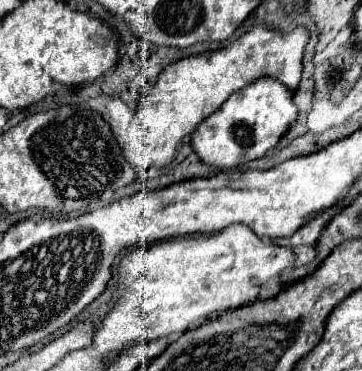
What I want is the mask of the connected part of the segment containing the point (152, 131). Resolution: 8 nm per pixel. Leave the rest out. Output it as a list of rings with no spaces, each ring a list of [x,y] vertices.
[[[257,25],[223,49],[197,57],[185,57],[167,65],[159,73],[157,83],[139,99],[139,107],[127,129],[127,157],[135,169],[145,171],[149,165],[163,169],[173,163],[183,139],[191,137],[197,125],[219,109],[231,93],[243,89],[257,77],[271,75],[283,81],[289,89],[297,89],[303,73],[303,53],[307,43],[309,31],[305,25],[299,25],[293,31]]]

